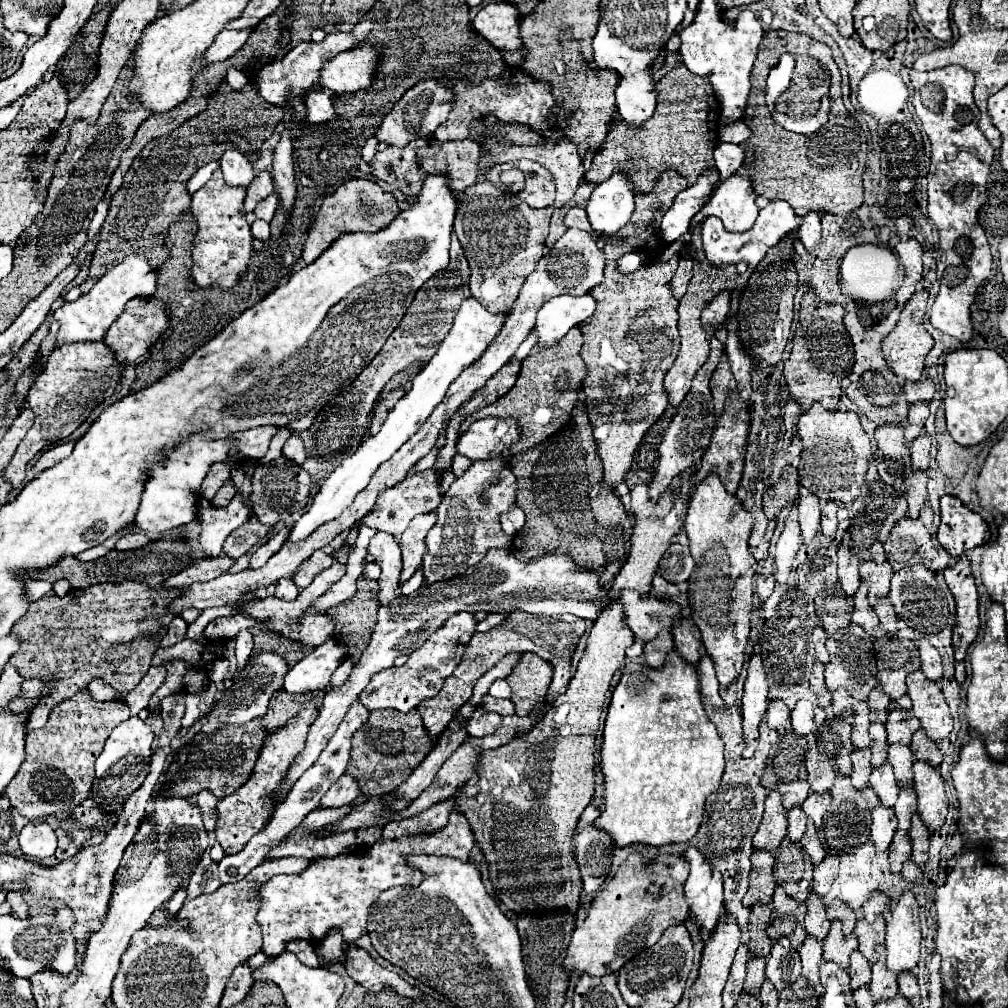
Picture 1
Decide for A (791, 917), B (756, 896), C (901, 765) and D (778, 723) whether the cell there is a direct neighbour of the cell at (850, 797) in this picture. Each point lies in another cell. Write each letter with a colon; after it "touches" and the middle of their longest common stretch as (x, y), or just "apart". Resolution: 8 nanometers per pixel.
A: apart
B: apart
C: apart
D: apart

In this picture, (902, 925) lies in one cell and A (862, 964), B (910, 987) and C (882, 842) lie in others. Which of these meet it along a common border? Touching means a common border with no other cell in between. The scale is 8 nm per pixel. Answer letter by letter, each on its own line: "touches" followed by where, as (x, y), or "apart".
A: apart
B: touches (905, 971)
C: apart

